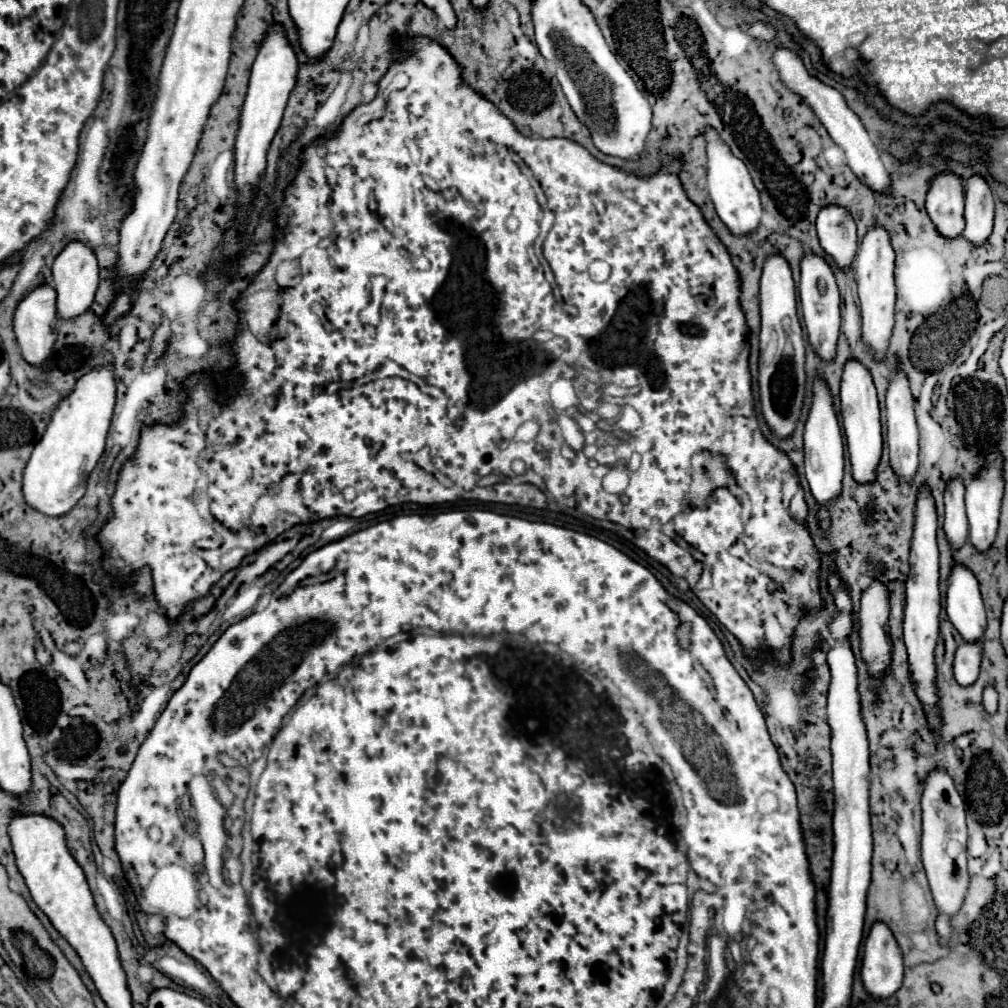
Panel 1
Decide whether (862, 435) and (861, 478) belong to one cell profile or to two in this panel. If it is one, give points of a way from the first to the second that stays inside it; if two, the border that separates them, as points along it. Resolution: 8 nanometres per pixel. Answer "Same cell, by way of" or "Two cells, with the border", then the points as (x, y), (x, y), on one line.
Same cell, by way of (862, 457)

